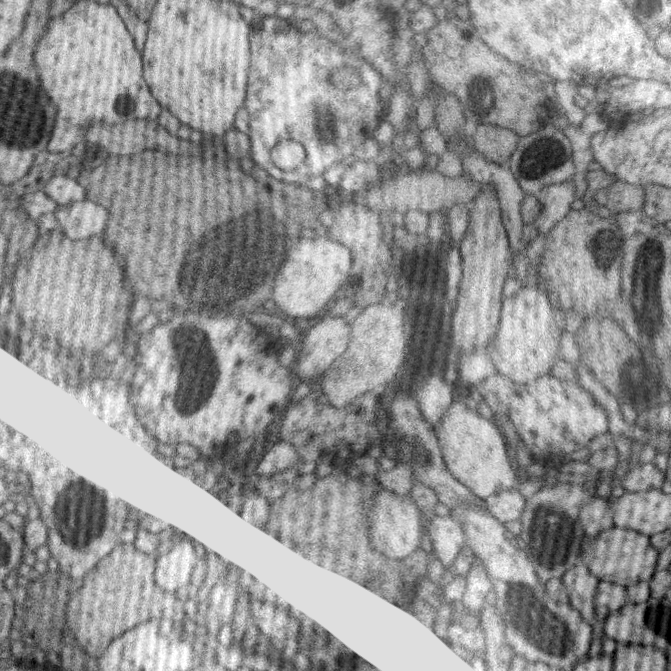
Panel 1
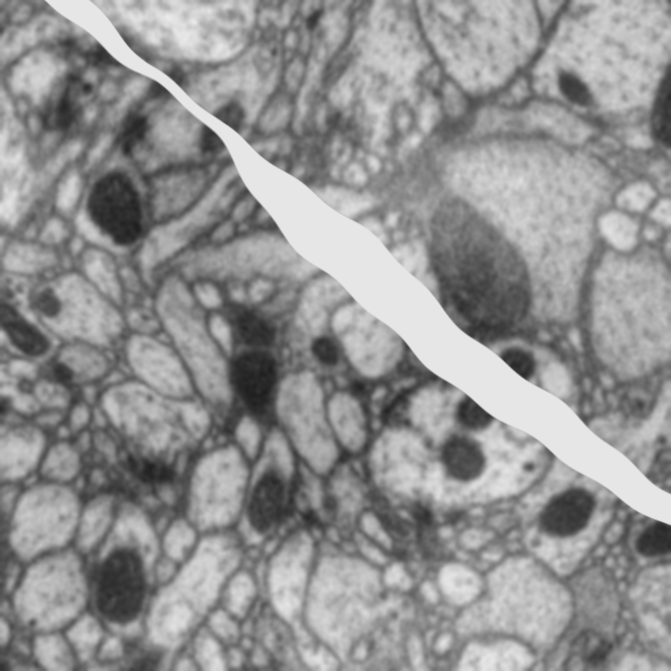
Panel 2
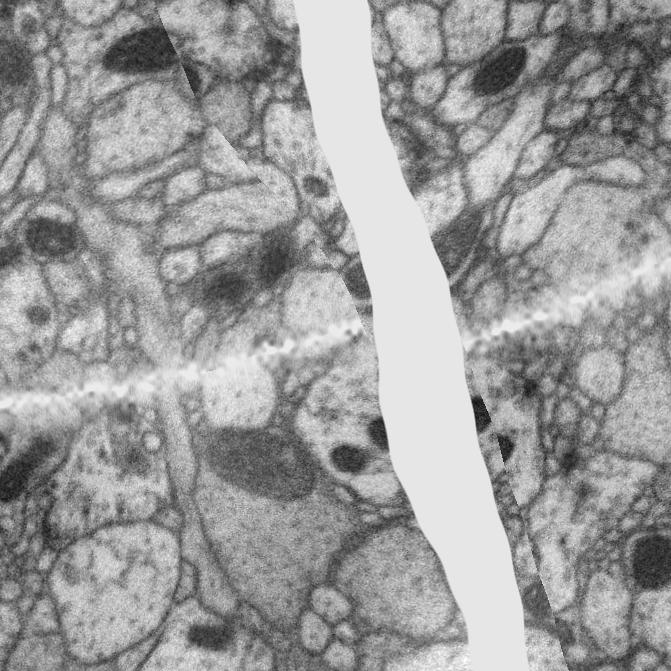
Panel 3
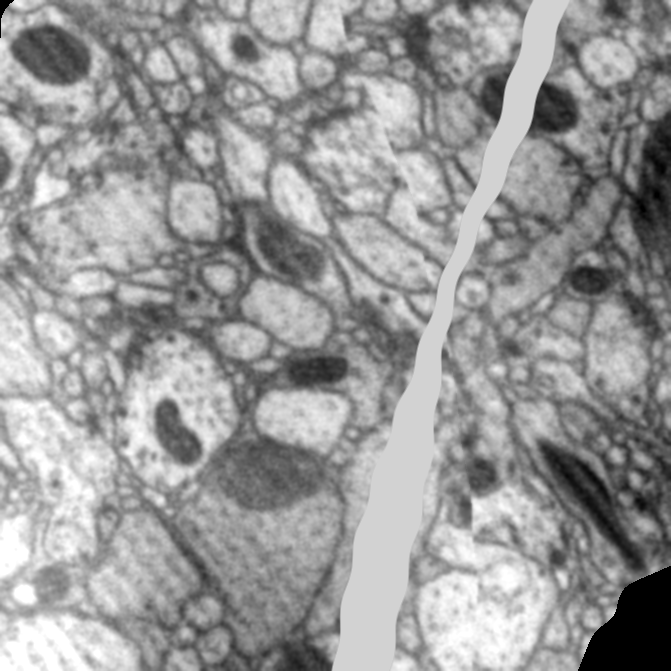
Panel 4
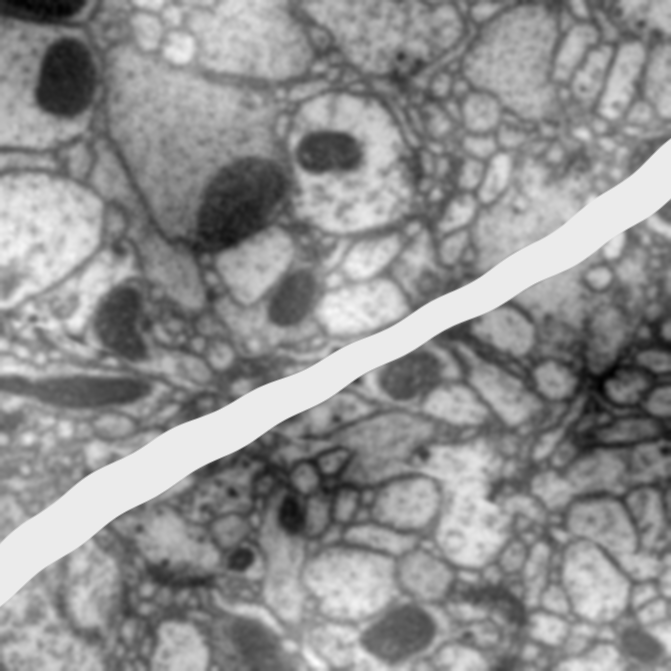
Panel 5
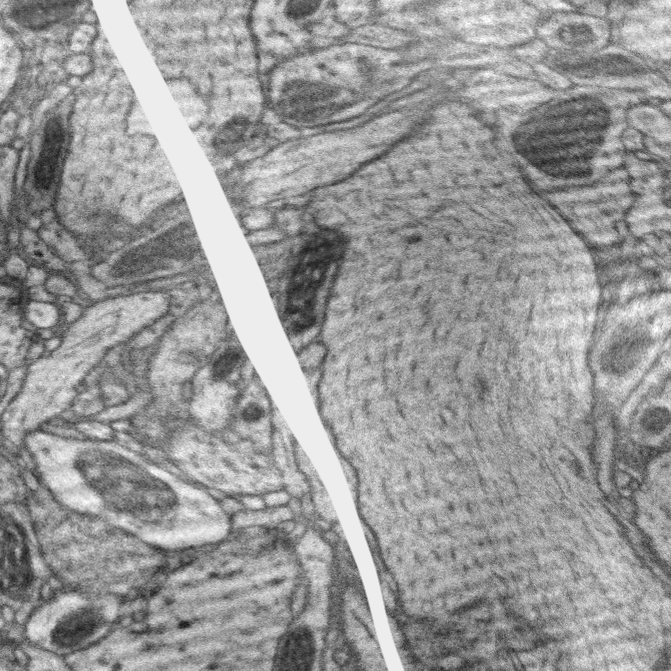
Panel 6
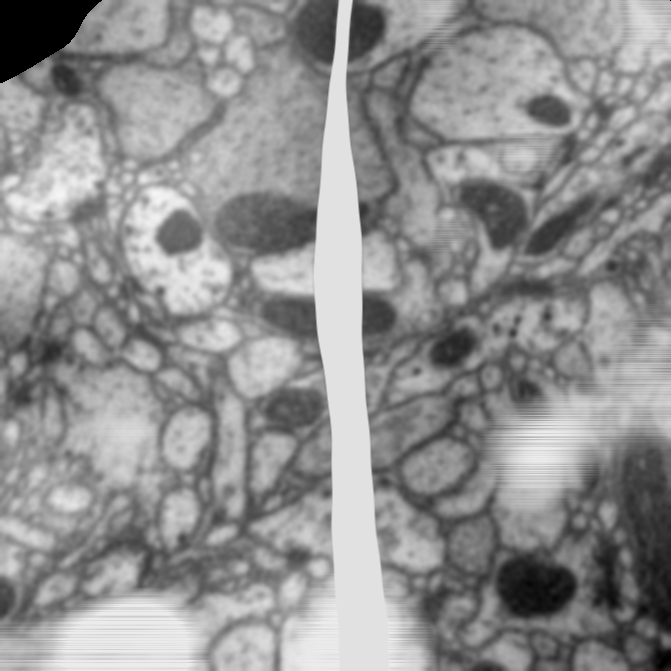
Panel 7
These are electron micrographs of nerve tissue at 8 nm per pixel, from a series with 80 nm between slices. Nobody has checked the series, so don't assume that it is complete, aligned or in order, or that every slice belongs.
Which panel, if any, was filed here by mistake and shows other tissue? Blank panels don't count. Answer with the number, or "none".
6

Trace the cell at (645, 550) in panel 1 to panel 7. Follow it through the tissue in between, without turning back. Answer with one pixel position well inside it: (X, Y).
(244, 658)

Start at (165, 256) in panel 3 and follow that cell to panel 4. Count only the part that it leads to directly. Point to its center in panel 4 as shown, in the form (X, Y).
(472, 290)

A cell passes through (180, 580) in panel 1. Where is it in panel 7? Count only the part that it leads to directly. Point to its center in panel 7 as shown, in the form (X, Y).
(63, 277)

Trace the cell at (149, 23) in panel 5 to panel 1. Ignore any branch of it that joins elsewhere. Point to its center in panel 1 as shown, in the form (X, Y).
(64, 190)

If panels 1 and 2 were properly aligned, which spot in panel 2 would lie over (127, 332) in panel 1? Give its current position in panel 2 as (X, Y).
(584, 359)

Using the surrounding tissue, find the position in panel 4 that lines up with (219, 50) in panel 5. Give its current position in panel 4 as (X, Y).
(174, 586)

